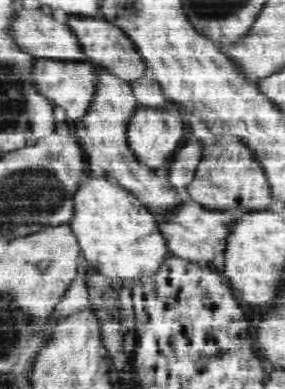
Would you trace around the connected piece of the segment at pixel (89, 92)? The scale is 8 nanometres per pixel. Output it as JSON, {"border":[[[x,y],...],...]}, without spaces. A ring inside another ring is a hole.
{"border":[[[51,59],[37,62],[37,68],[37,83],[41,84],[41,90],[49,99],[61,104],[71,120],[84,119],[89,114],[100,91],[100,67],[89,60],[55,62],[55,59]]]}

